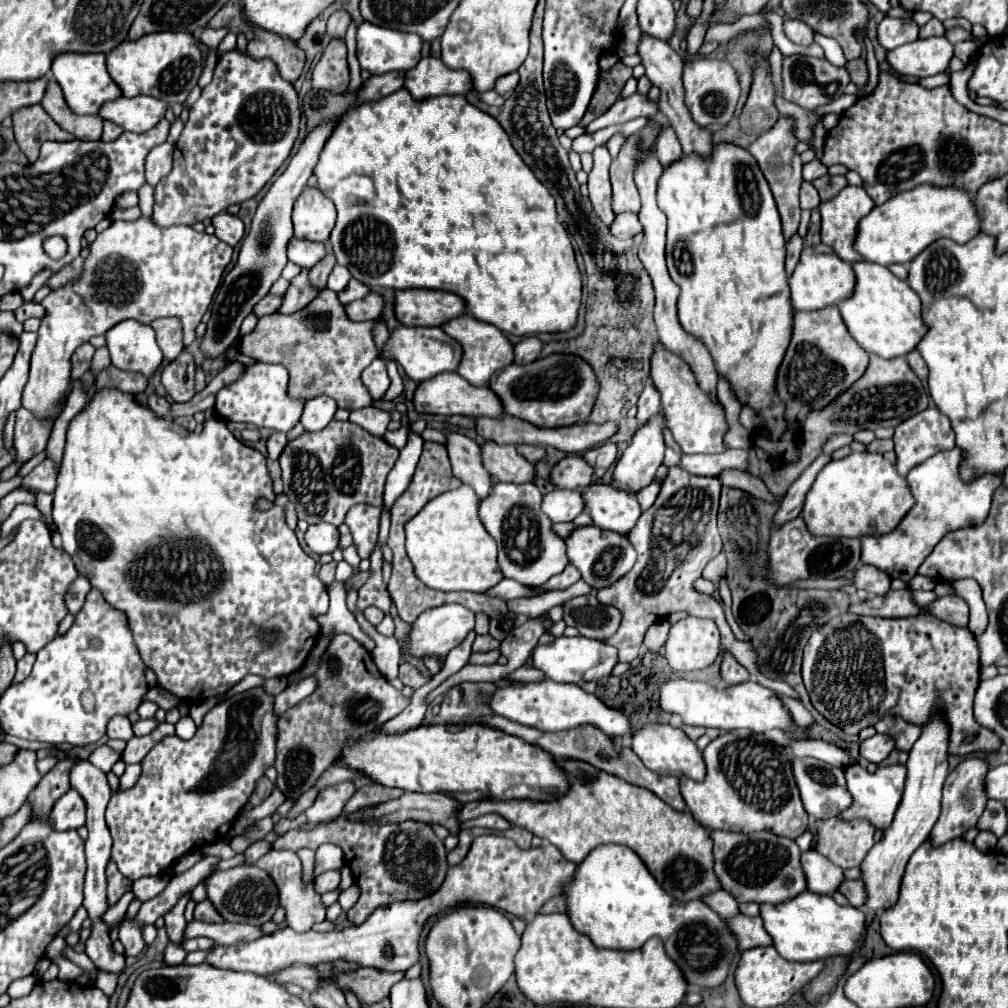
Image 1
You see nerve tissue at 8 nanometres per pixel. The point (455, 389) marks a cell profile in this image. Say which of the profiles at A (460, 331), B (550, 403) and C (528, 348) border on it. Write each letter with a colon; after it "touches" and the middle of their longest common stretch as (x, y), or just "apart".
A: touches (468, 381)
B: touches (498, 398)
C: apart

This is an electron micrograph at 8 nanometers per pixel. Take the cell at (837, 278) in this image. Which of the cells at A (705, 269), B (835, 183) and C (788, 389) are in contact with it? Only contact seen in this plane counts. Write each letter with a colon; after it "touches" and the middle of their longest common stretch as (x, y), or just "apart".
A: touches (790, 293)
B: apart
C: touches (816, 309)

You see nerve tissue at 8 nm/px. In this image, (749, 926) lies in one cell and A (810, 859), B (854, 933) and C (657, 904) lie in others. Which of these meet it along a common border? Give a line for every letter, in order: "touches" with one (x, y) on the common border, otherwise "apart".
A: apart
B: touches (765, 930)
C: touches (731, 933)

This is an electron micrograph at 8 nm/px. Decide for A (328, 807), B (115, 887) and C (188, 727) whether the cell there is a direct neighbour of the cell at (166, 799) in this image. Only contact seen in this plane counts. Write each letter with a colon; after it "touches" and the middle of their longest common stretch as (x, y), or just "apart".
A: apart
B: touches (120, 871)
C: touches (184, 739)

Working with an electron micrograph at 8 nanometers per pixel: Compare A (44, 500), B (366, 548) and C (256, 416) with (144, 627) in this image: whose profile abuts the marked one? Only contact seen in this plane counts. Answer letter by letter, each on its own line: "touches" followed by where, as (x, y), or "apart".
A: touches (51, 512)
B: apart
C: touches (224, 421)

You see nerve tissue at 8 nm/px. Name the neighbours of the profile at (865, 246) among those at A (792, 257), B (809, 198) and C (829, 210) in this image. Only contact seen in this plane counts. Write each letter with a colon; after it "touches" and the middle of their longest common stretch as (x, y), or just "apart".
A: apart
B: apart
C: touches (856, 235)

